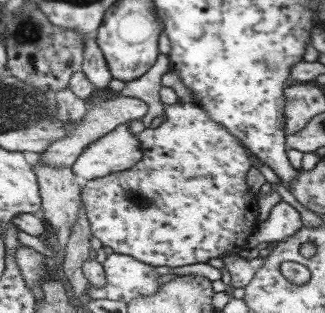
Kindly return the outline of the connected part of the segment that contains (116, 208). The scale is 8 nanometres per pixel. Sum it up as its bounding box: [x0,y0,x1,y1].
[80,102,256,267]

